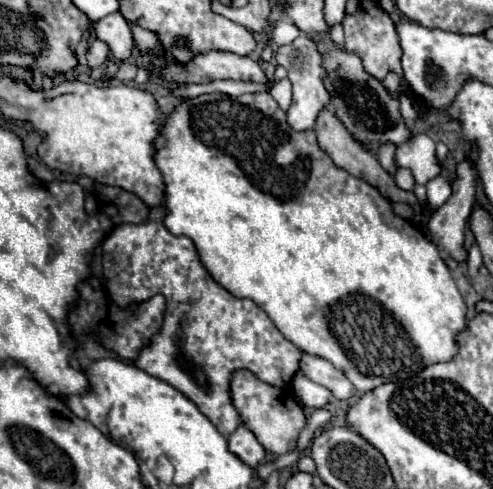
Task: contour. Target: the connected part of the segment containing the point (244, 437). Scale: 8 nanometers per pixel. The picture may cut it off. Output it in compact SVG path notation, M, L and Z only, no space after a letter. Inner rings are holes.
M238 426L236 432L230 434L230 438L228 438L228 450L232 454L236 454L244 464L248 464L252 468L258 466L264 460L264 456L266 456L266 450L262 448L262 444L244 426Z

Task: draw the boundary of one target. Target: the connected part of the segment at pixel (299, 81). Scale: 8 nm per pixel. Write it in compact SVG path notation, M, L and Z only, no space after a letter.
M300 34L292 44L280 46L276 50L276 62L280 66L284 66L288 70L288 80L292 82L292 106L288 108L288 124L292 124L292 128L314 128L316 118L320 114L320 110L330 102L330 92L326 90L326 70L324 70L324 54L318 50L316 42L306 36Z

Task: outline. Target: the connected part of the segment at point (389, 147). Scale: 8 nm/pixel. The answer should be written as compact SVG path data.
M384 142L384 144L380 144L378 148L376 148L376 158L378 158L378 162L384 166L384 168L388 168L388 172L396 172L396 166L394 166L394 144L392 142Z

